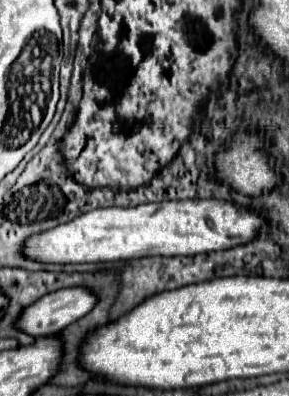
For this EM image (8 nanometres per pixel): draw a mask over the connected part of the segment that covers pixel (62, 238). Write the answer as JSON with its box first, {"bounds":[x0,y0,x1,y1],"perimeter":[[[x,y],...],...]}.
{"bounds":[23,199,263,263],"perimeter":[[[185,199],[185,201],[161,201],[161,203],[147,203],[137,207],[107,207],[95,209],[89,213],[79,215],[77,219],[63,223],[59,227],[47,229],[43,233],[31,235],[23,247],[23,257],[39,263],[99,263],[99,261],[119,261],[119,259],[141,259],[141,257],[155,257],[153,253],[161,253],[163,257],[173,255],[199,255],[209,251],[231,249],[235,245],[243,245],[251,241],[257,231],[263,227],[259,215],[237,207],[227,201],[217,199]]]}

